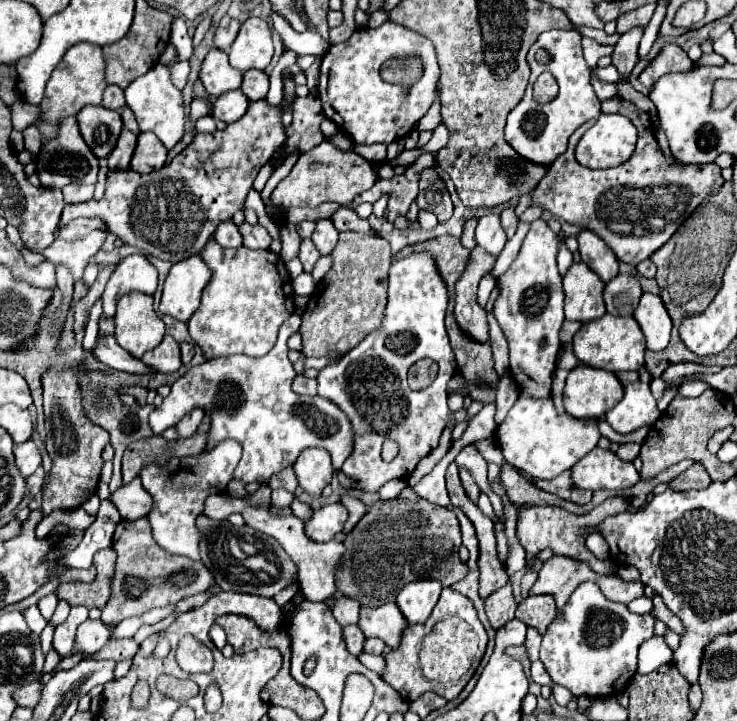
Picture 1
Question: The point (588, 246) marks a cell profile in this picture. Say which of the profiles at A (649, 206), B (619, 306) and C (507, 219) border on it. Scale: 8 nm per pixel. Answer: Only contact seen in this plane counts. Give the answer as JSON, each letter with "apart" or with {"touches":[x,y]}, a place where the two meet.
{"A":{"touches":[604,241]},"B":{"touches":[612,278]},"C":"apart"}

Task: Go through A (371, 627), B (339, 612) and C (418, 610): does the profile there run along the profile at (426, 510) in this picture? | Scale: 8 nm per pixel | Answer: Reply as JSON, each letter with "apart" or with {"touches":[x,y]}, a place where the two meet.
{"A":{"touches":[378,606]},"B":{"touches":[349,598]},"C":{"touches":[416,580]}}

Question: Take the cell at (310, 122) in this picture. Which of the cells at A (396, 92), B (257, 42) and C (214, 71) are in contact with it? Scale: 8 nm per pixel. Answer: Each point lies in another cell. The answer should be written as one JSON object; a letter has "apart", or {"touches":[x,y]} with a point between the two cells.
{"A":{"touches":[320,103]},"B":"apart","C":"apart"}

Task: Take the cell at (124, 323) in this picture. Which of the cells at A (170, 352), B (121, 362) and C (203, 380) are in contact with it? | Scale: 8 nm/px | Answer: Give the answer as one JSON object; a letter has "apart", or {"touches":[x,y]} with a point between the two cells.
{"A":{"touches":[154,347]},"B":{"touches":[124,348]},"C":"apart"}

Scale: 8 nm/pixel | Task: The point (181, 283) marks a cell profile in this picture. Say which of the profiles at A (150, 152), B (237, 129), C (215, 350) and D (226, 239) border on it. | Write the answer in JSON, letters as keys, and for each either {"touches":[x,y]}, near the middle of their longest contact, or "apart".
{"A":"apart","B":{"touches":[185,259]},"C":{"touches":[204,288]},"D":"apart"}

